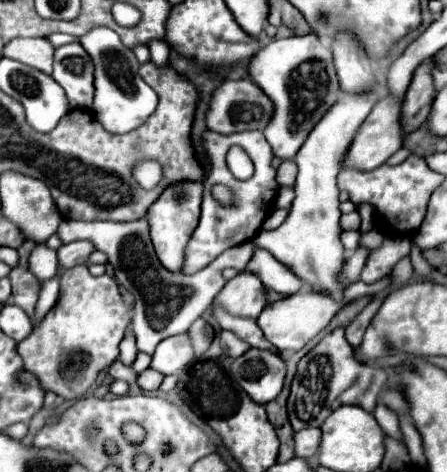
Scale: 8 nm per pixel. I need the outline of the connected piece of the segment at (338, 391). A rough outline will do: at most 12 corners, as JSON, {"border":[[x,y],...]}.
{"border":[[344,327],[298,363],[294,431],[340,405],[374,411],[386,369],[356,361]]}

